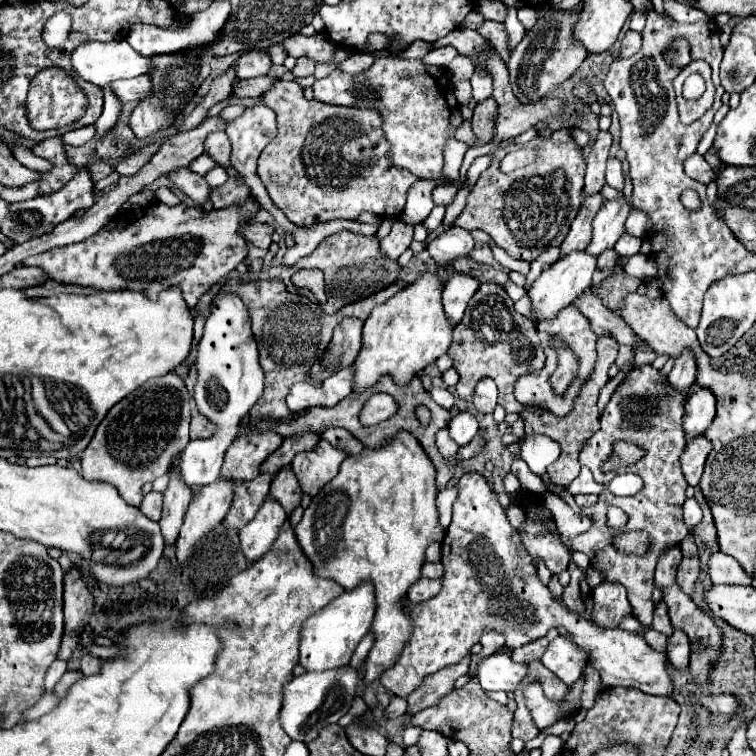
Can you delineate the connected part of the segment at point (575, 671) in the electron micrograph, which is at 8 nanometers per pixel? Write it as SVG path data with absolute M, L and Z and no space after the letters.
M563 636L549 642L545 654L541 656L545 668L549 668L559 680L571 686L579 676L583 666L587 664L587 654L579 650L575 644L565 640Z

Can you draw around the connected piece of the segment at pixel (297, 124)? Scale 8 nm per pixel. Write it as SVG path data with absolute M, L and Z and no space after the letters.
M281 80L261 98L277 114L279 134L259 156L257 174L271 200L301 228L335 218L357 220L363 212L399 216L417 176L389 164L389 142L381 132L381 116L363 108L331 106L307 100L297 82Z

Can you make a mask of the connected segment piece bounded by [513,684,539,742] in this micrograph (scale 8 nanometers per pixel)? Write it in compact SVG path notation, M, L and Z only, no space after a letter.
M519 684L515 690L515 701L519 704L513 716L513 738L521 738L525 742L533 740L539 734L539 728L533 724L529 708L525 706L525 698L523 698L523 690L527 684Z

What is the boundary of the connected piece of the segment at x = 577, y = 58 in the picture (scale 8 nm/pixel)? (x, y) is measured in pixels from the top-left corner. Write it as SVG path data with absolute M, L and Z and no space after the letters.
M547 10L543 18L539 18L537 24L517 44L517 48L513 48L509 60L509 84L519 102L531 104L549 96L555 88L559 88L561 82L571 78L575 70L581 66L587 52L583 46L577 46L573 42L573 26L577 18L579 14Z

